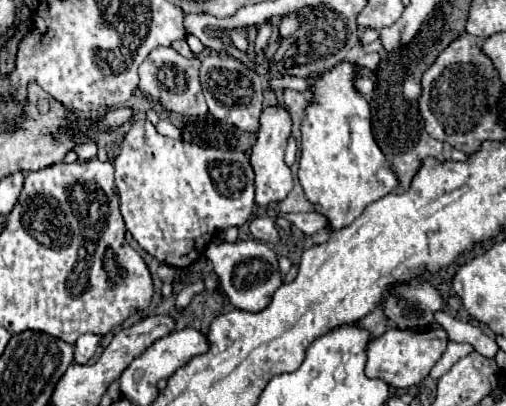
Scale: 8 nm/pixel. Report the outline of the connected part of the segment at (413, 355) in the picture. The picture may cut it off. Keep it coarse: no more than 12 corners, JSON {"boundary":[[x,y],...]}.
{"boundary":[[389,329],[367,347],[367,377],[391,387],[423,381],[447,331]]}

